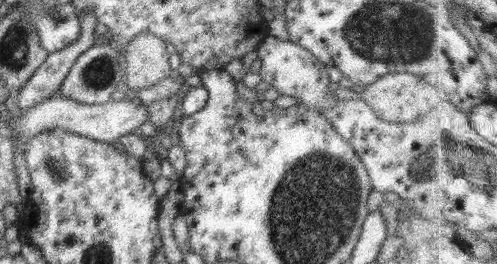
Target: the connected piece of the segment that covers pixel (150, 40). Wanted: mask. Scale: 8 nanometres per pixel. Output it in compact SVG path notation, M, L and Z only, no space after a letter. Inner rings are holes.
M140 33L125 45L126 83L136 92L144 87L159 83L175 71L168 63L166 43L152 33Z

